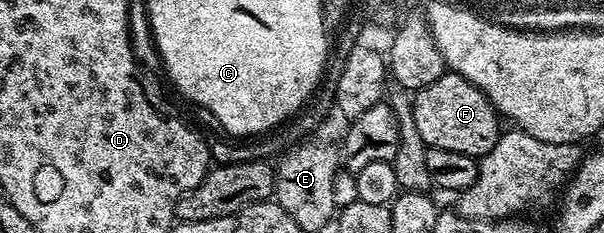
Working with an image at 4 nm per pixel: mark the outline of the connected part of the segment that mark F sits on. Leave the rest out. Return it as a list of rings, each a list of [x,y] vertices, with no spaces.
[[[457,73],[441,75],[432,85],[421,87],[412,99],[414,124],[420,129],[420,137],[427,147],[452,149],[452,153],[464,153],[481,157],[496,145],[500,128],[500,116],[472,81]]]

